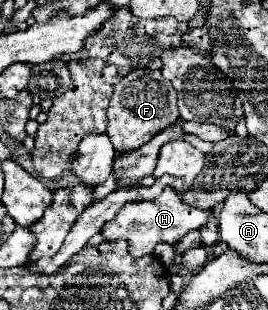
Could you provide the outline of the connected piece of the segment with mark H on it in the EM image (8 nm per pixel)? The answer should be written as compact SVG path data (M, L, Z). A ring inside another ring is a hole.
M166 187L160 197L152 201L138 201L138 203L128 203L112 221L108 221L102 229L106 241L114 239L124 239L130 245L130 255L132 257L142 257L146 253L152 253L158 241L168 241L176 243L180 237L188 235L190 231L200 229L206 225L206 221L214 215L212 209L198 209L182 199L178 199L176 191L172 187Z

